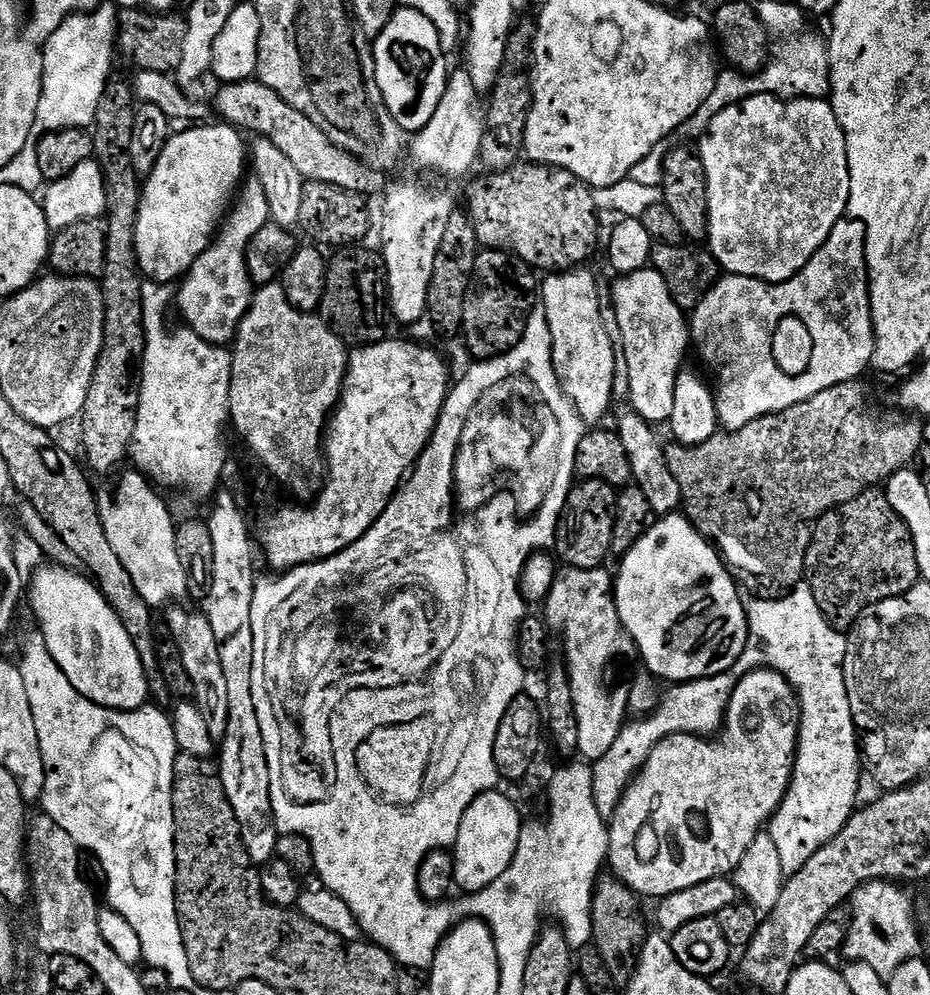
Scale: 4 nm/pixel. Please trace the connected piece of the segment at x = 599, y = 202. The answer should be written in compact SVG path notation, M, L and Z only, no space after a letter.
M684 146L688 148L668 148L664 157L664 177L660 179L660 188L654 186L642 186L638 182L634 182L631 178L622 182L614 182L614 186L606 186L605 188L595 189L592 193L597 209L601 213L613 212L616 218L641 218L650 206L664 203L674 218L678 220L678 226L683 230L685 237L692 242L700 242L707 237L708 234L708 203L706 202L706 172L702 166L702 158L699 151L692 146Z

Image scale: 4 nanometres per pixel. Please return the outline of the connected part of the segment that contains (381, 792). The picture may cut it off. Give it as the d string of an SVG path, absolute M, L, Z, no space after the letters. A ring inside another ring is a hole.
M431 719L390 725L375 730L356 752L360 776L377 797L397 806L411 806L423 794L424 779L434 750L435 724Z

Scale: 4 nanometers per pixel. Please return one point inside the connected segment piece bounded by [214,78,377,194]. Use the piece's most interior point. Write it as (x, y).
(250, 104)

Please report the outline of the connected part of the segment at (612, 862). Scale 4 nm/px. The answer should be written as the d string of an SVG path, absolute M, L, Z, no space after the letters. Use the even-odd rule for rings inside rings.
M758 668L738 682L724 713L723 725L715 738L701 738L683 732L660 740L632 779L620 805L608 824L607 867L627 888L641 897L663 898L690 890L698 882L706 882L731 873L751 843L771 821L784 801L792 769L796 762L796 741L800 739L800 699L782 674L770 668ZM712 808L712 852L700 852L696 832L688 825L692 812L708 812Z

